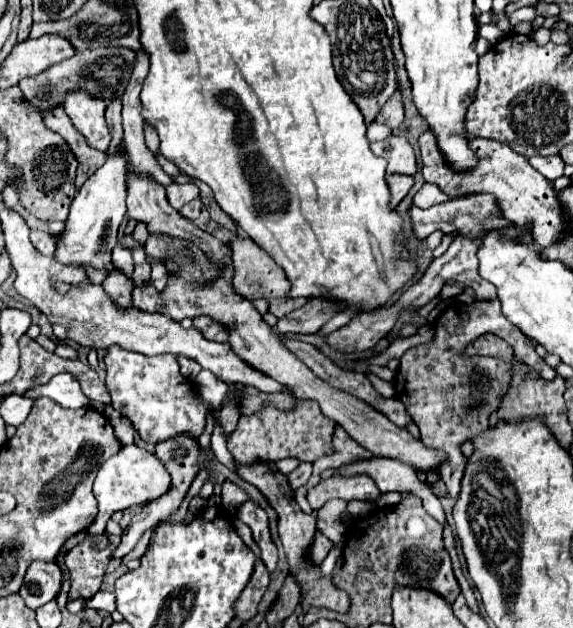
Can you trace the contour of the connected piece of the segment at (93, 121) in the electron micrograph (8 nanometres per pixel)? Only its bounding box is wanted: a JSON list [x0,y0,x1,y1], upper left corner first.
[65,89,111,151]

